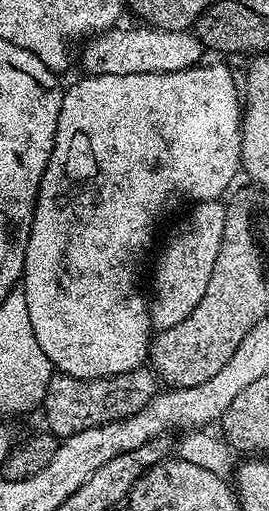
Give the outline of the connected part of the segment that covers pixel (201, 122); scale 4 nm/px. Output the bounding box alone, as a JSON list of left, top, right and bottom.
[21,63,241,378]

